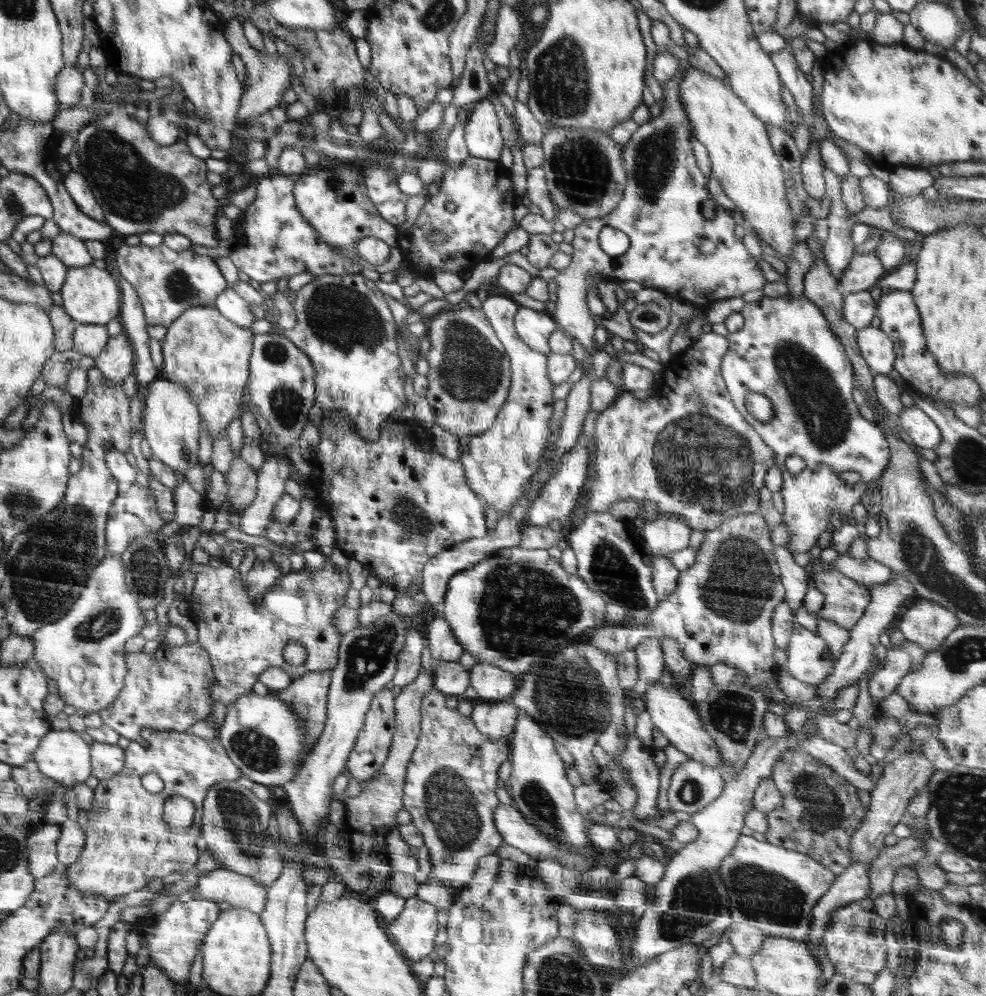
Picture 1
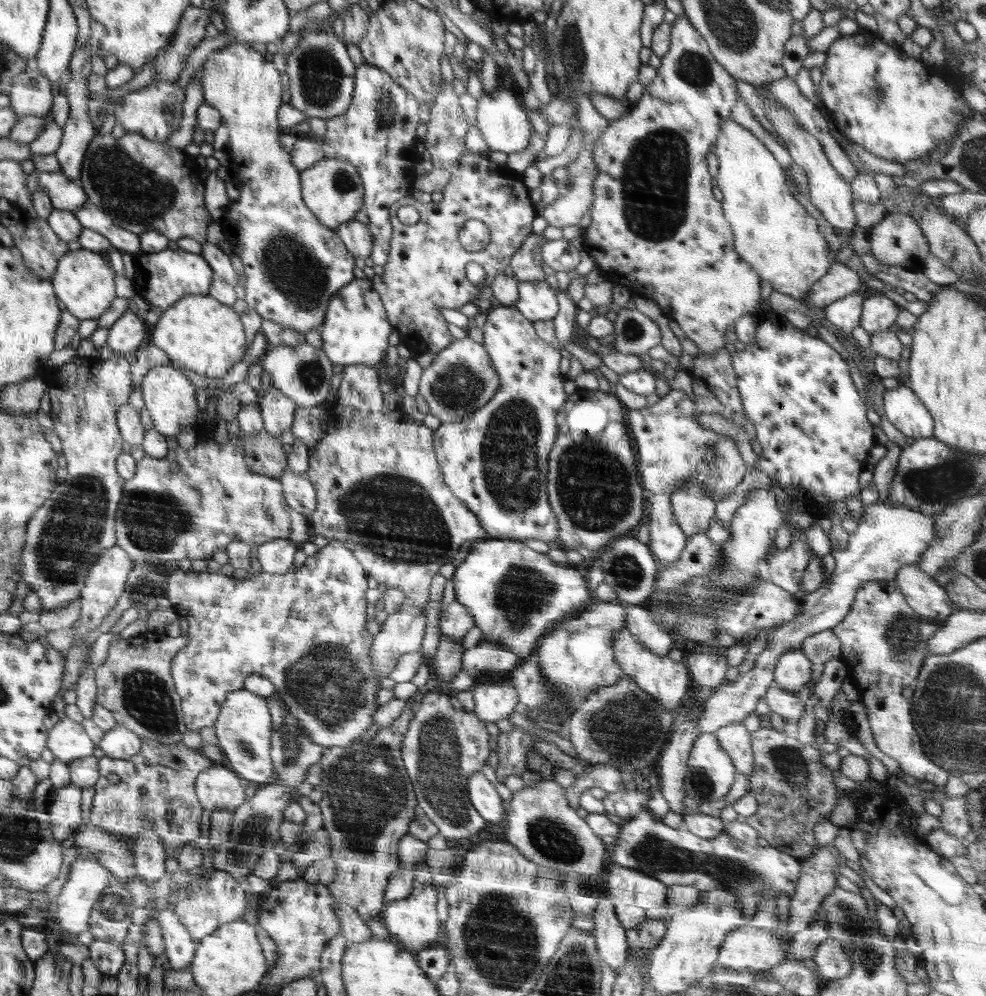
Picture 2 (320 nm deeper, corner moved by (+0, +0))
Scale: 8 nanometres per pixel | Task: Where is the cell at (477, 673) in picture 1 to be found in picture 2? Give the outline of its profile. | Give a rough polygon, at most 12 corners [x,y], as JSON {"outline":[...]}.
{"outline":[[483,641],[465,649],[461,670],[472,678],[504,674],[520,657]]}

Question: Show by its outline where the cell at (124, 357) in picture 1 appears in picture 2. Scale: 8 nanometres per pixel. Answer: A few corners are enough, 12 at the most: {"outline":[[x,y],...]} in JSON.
{"outline":[[131,310],[109,329],[106,346],[116,356],[135,353],[144,324]]}

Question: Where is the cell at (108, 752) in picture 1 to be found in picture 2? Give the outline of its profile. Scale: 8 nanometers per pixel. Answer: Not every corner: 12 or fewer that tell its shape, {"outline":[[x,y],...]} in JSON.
{"outline":[[116,725],[98,743],[107,757],[129,759],[143,741]]}

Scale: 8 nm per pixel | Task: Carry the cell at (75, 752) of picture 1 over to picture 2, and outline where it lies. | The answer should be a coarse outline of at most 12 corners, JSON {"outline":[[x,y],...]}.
{"outline":[[66,717],[50,729],[49,749],[70,764],[90,756],[94,742]]}

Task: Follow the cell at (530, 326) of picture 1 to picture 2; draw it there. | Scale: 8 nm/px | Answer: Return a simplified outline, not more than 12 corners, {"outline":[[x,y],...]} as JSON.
{"outline":[[519,281],[514,306],[531,322],[559,311],[546,281]]}

